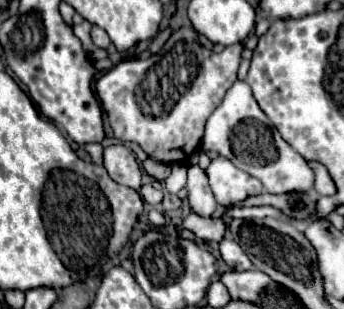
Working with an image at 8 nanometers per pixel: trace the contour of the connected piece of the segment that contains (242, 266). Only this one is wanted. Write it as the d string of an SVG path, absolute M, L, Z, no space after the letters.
M223 239L219 243L219 249L221 249L221 257L223 261L235 269L235 271L249 271L253 269L253 263L249 263L247 255L241 251L241 247L235 243L235 241L229 241L229 239Z

